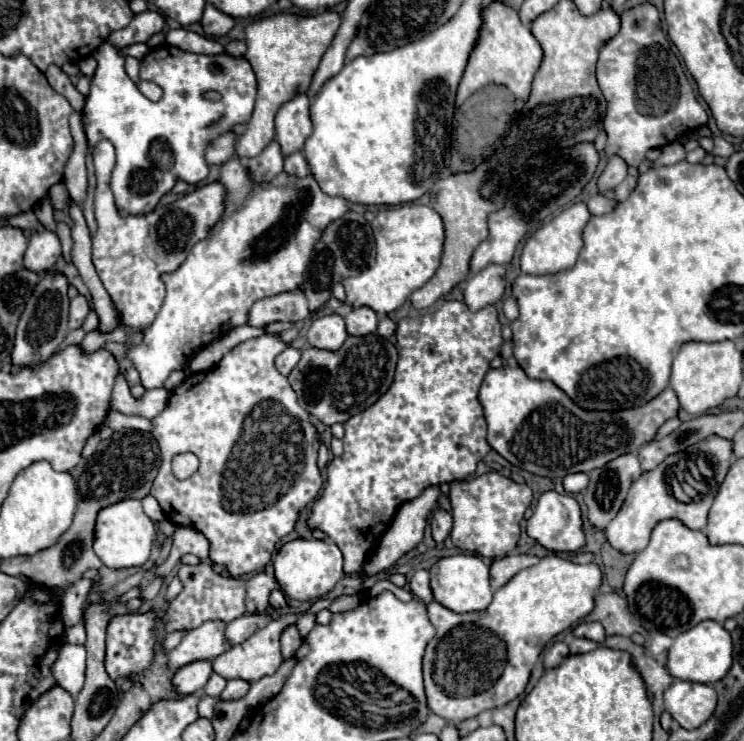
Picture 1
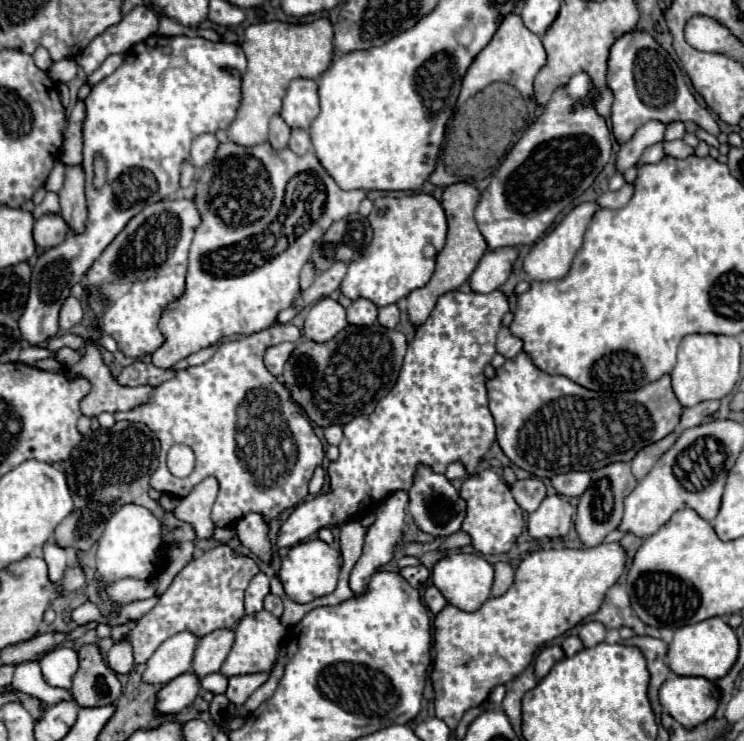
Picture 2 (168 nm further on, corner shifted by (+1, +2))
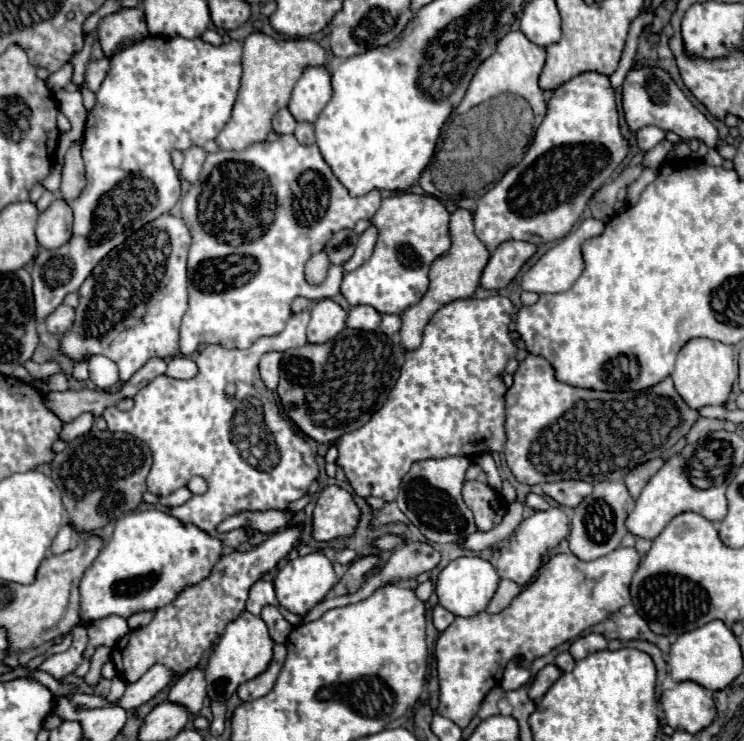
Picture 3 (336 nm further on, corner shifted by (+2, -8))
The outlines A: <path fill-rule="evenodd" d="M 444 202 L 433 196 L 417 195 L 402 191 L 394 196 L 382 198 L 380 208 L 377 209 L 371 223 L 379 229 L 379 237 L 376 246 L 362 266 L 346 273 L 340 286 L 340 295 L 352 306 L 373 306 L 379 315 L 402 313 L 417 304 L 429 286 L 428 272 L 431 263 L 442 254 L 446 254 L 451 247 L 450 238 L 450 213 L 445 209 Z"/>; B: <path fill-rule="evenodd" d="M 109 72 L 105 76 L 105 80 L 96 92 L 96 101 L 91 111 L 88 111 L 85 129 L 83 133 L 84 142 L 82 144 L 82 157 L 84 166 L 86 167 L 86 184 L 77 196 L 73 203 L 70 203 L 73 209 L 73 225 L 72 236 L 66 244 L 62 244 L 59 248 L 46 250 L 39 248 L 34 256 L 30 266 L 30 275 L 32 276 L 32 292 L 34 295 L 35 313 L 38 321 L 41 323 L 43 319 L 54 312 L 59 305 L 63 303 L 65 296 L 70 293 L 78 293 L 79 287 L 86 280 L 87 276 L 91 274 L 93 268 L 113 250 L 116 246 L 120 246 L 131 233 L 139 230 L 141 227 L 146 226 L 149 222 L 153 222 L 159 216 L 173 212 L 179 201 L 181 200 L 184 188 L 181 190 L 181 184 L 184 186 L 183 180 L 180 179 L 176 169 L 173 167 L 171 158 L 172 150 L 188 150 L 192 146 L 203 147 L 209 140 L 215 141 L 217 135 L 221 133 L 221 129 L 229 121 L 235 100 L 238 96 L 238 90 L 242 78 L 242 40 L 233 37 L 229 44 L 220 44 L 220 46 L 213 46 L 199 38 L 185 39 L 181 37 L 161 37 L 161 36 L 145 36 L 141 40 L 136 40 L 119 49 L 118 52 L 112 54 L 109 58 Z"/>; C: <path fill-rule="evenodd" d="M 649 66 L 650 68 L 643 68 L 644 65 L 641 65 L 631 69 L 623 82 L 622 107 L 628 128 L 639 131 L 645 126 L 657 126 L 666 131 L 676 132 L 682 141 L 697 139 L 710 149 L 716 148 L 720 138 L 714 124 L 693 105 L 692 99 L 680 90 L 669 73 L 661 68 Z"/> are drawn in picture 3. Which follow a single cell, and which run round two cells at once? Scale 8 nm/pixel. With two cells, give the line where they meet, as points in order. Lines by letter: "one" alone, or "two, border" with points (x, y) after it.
A: one
B: one
C: one

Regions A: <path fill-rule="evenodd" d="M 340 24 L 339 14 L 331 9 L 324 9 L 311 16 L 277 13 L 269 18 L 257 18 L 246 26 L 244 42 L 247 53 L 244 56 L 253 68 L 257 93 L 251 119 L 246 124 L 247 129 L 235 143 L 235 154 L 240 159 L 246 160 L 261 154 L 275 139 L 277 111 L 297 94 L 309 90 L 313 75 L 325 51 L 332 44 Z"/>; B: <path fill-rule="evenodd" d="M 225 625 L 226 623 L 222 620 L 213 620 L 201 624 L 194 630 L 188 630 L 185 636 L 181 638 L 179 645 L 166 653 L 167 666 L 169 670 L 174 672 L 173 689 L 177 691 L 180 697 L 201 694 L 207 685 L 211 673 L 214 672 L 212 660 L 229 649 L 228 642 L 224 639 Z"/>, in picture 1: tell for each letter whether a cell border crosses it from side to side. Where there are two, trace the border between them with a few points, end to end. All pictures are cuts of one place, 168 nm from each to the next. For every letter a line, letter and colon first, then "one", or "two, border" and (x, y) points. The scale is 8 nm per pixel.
A: one
B: two, border (211, 661), (209, 659), (199, 659), (186, 663), (174, 673)

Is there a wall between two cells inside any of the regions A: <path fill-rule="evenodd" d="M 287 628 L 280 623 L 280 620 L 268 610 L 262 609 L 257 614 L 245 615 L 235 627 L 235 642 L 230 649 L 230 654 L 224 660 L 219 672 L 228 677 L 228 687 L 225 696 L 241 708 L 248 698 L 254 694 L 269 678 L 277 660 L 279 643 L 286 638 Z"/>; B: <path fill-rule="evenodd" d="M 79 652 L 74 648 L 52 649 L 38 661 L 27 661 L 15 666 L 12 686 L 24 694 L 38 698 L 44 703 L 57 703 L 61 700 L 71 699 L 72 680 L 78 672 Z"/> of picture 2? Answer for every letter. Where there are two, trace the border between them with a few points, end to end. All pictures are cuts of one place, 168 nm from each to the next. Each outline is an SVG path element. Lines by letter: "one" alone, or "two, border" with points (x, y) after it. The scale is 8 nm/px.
A: two, border (268, 672), (259, 671), (233, 675), (228, 679)
B: two, border (39, 662), (41, 675), (46, 682), (52, 686), (65, 688), (70, 691)

